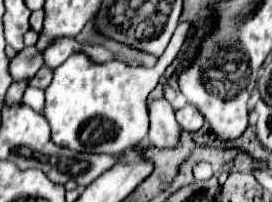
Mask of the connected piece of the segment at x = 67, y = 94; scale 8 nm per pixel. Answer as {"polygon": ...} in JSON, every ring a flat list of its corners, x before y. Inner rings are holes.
{"polygon":[[169,43,165,53,157,59,155,67,151,69,135,69,127,67,119,61,111,61,105,65,95,65,89,59,81,55,69,57,63,65,55,69,51,85,45,89,45,107,41,115,51,127,51,141,59,147,67,147,73,151,87,151,87,153,121,153,129,149,129,145,137,145,145,139,145,133,149,129,147,119,147,97,157,87,161,75,165,69,173,63,183,43]]}

